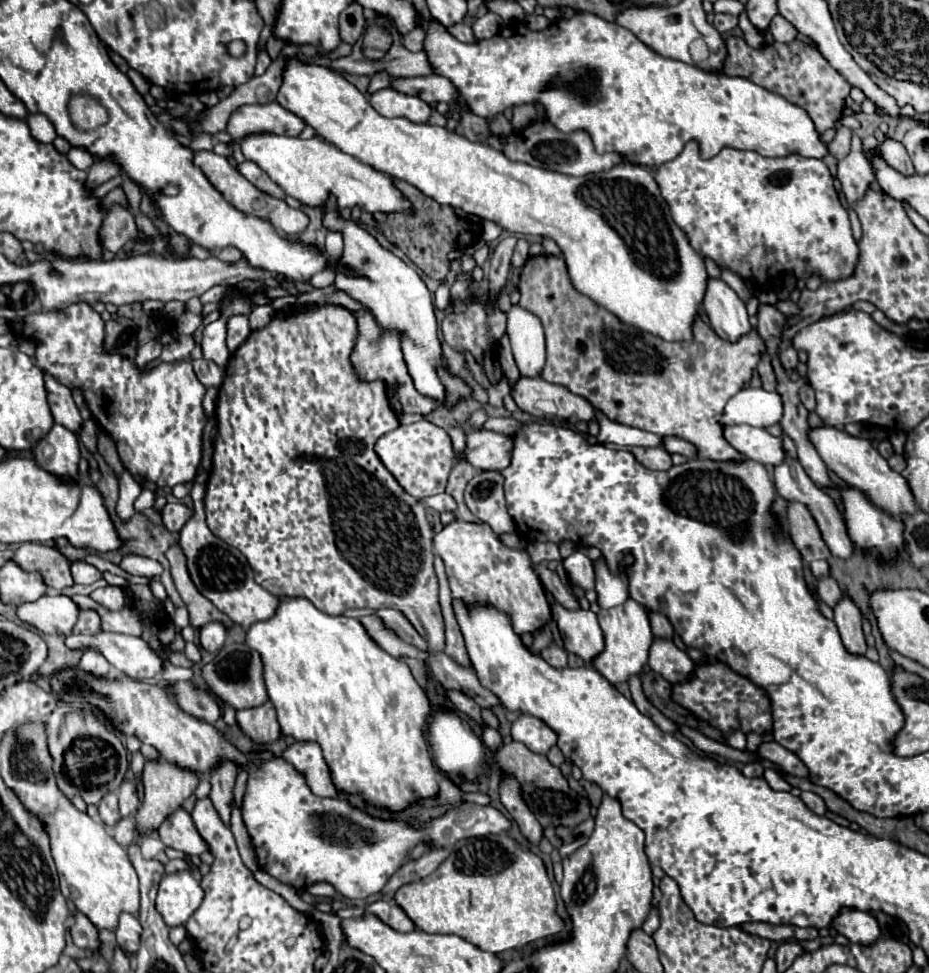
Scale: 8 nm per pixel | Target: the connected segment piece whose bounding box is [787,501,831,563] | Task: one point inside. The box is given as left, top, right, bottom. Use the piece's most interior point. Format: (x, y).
(803, 530)

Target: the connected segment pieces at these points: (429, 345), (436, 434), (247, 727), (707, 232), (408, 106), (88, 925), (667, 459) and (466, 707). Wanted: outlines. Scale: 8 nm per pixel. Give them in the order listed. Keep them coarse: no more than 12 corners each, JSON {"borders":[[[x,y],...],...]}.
{"borders":[[[333,197],[323,225],[343,233],[333,285],[399,335],[415,389],[445,403],[445,365],[421,277]],[[399,425],[375,451],[419,501],[445,491],[455,463],[447,431]],[[271,701],[237,711],[241,731],[253,743],[281,737]],[[695,141],[655,181],[691,247],[753,279],[853,275],[819,159]],[[379,89],[369,103],[383,117],[425,123],[431,107],[419,97]],[[79,911],[73,913],[71,937],[81,949],[97,949],[95,925]],[[625,447],[647,469],[673,467],[661,447]],[[447,691],[459,711],[481,723],[481,707],[461,691]]]}

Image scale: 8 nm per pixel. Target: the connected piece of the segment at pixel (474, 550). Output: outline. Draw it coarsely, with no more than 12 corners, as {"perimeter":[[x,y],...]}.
{"perimeter":[[485,523],[433,537],[453,599],[491,605],[517,635],[551,619],[527,551]]}

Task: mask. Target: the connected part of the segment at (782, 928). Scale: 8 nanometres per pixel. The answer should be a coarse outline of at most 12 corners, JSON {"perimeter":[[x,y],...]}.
{"perimeter":[[745,923],[743,931],[769,941],[817,939],[817,929]]}

